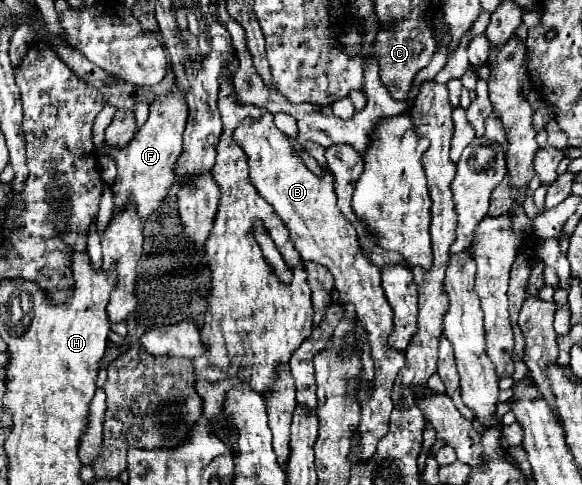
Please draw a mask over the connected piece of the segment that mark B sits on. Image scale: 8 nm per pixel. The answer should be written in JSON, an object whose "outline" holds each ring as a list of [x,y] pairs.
{"outline":[[[264,110],[260,120],[246,118],[234,132],[236,142],[248,156],[250,164],[250,182],[258,190],[258,194],[276,210],[282,218],[286,228],[290,230],[290,238],[304,260],[318,262],[334,276],[334,288],[338,290],[340,302],[354,304],[358,326],[368,332],[368,344],[372,350],[372,362],[376,368],[374,388],[362,388],[358,392],[362,406],[362,420],[358,431],[361,436],[359,459],[370,460],[376,453],[380,438],[388,434],[390,416],[388,412],[394,408],[390,394],[396,382],[400,368],[404,368],[402,352],[396,352],[388,344],[388,336],[392,334],[394,320],[392,308],[384,296],[380,284],[380,268],[376,268],[370,258],[364,254],[362,246],[358,244],[358,234],[354,226],[344,218],[344,214],[336,206],[336,192],[334,192],[334,176],[324,172],[324,178],[314,176],[290,148],[290,138],[284,136],[272,122],[272,114]]]}

